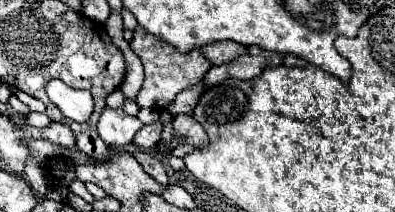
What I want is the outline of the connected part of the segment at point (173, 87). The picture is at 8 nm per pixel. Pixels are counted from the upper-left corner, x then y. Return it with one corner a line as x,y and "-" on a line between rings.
136,26
134,38
130,42
130,48
142,60
142,66
144,66
144,84
142,84
142,90
138,94
138,106
140,108
150,108
150,110
166,108
174,100
174,96
178,92
198,84
204,78
204,74
210,70
210,66
212,66
200,54
200,50
192,50
192,52
182,54
174,46
164,42
162,38
146,32
142,26

